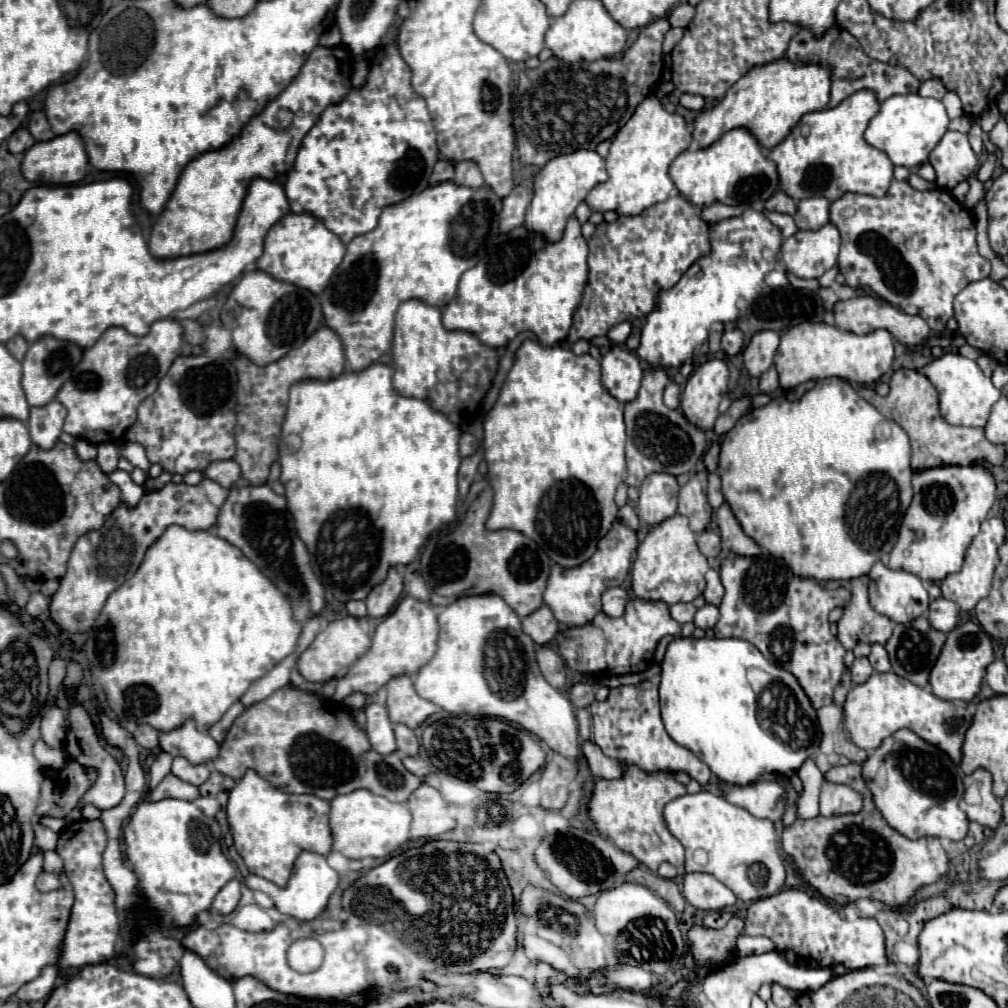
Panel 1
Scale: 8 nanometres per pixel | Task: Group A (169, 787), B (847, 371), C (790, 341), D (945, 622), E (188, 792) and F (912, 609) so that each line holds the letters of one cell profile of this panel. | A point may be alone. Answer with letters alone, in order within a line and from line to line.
A E
B C
D
F

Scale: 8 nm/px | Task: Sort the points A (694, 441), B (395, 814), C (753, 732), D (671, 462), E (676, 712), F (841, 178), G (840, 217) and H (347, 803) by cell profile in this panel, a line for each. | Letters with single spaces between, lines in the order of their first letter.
A D
B H
C E
F
G

